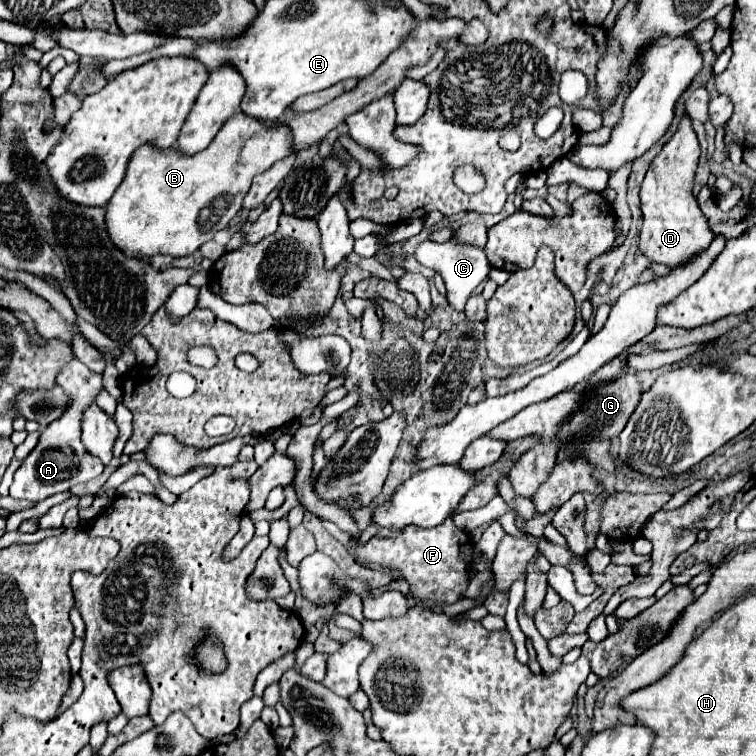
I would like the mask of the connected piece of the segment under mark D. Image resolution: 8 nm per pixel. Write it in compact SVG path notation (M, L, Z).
M687 115L681 119L679 129L691 129L691 133L675 131L675 135L661 149L661 153L651 161L639 191L641 211L643 211L639 251L651 261L663 263L667 267L677 267L681 263L687 263L695 253L703 251L703 247L709 247L713 239L707 219L693 195L695 169L699 163L699 143Z

